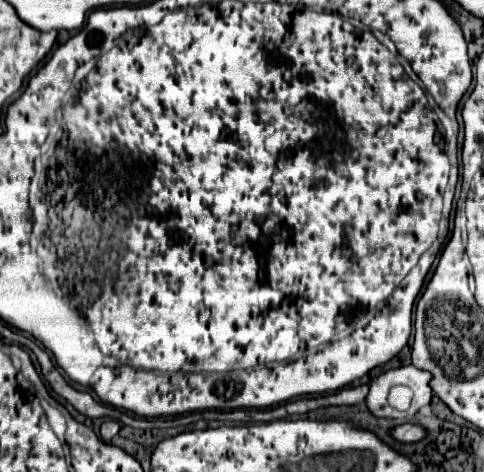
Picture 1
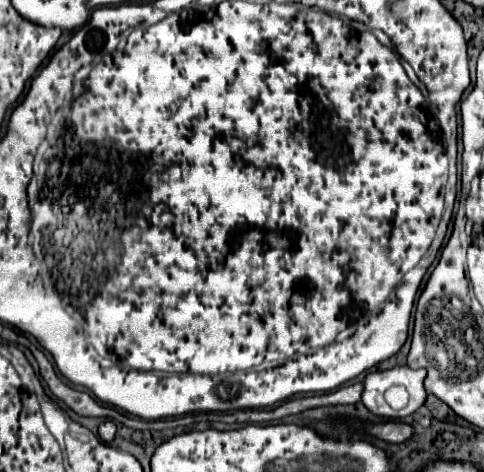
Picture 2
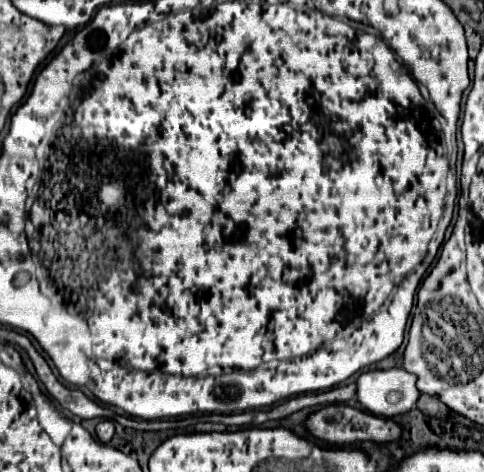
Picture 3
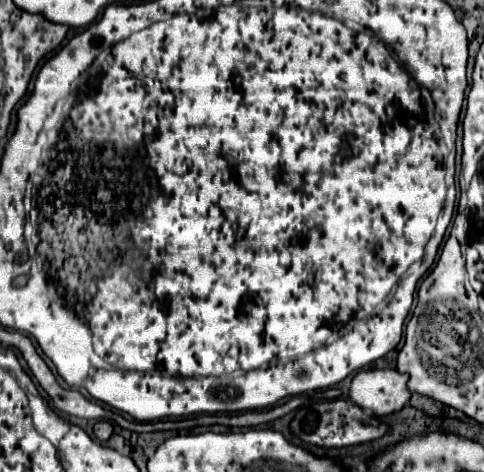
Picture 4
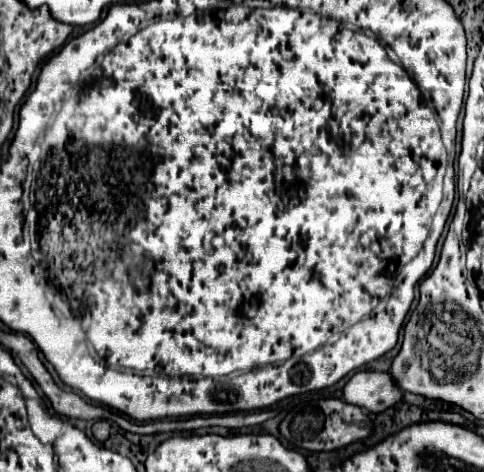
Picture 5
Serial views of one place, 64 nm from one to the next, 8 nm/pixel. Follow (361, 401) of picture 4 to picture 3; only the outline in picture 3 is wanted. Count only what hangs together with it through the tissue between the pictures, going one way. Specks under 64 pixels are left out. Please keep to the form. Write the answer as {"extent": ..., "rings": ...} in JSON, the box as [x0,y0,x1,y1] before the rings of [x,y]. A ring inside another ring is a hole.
{"extent":[358,368,420,416],"rings":[[[390,368],[390,370],[370,370],[360,374],[358,378],[358,402],[374,416],[400,416],[410,412],[418,398],[420,390],[416,388],[416,374],[406,372],[404,368]],[[392,390],[400,390],[404,398],[392,406],[386,396]]]}

